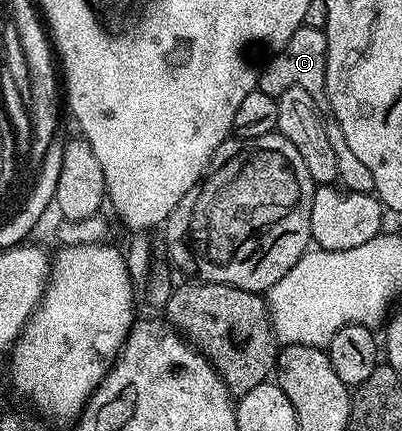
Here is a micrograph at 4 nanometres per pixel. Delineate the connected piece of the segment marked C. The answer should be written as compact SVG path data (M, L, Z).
M301 25L293 32L291 39L287 39L284 47L276 50L264 62L257 79L257 88L262 89L267 95L278 98L283 95L283 91L291 87L303 87L303 91L307 91L307 95L315 99L317 110L321 113L321 122L327 131L327 139L331 143L331 151L335 151L335 163L339 163L337 181L351 193L373 193L375 178L372 177L371 170L351 152L351 147L347 147L347 139L343 139L343 127L339 127L335 115L329 109L329 100L325 94L326 79L327 39L325 30Z

